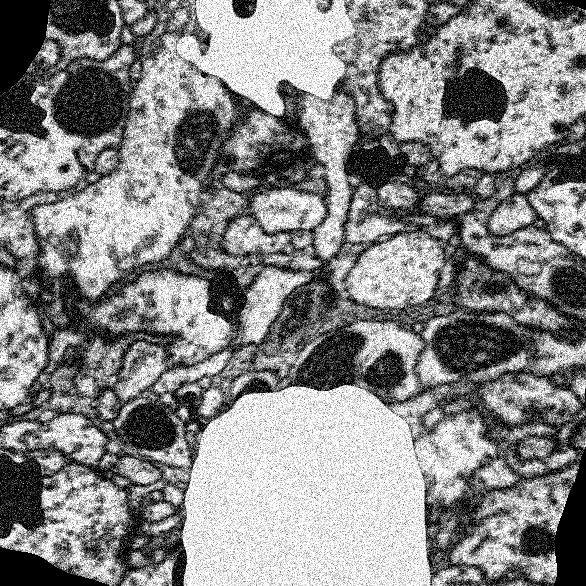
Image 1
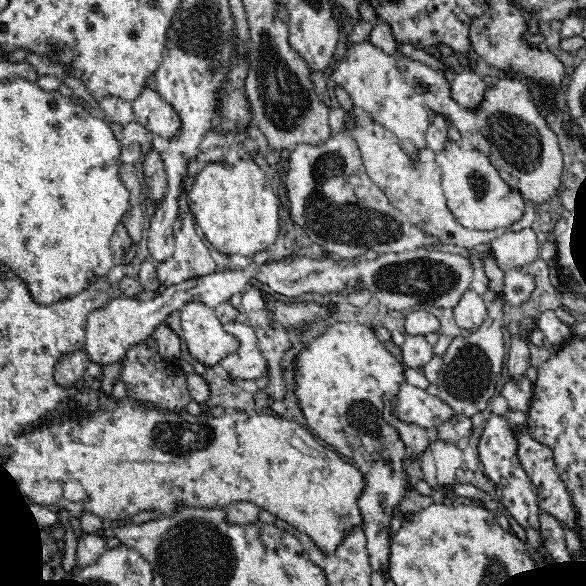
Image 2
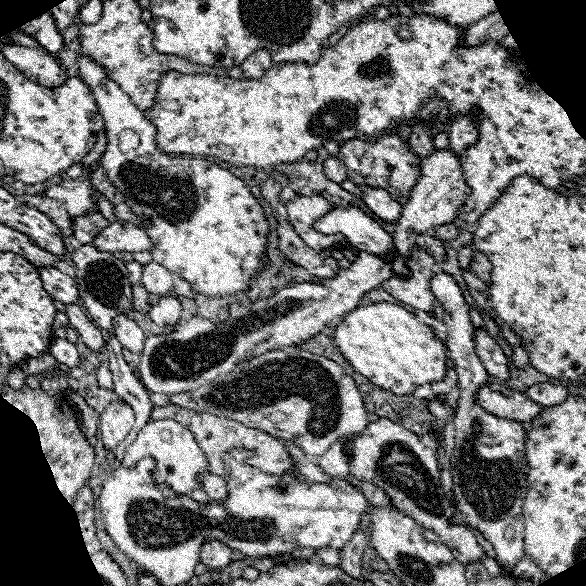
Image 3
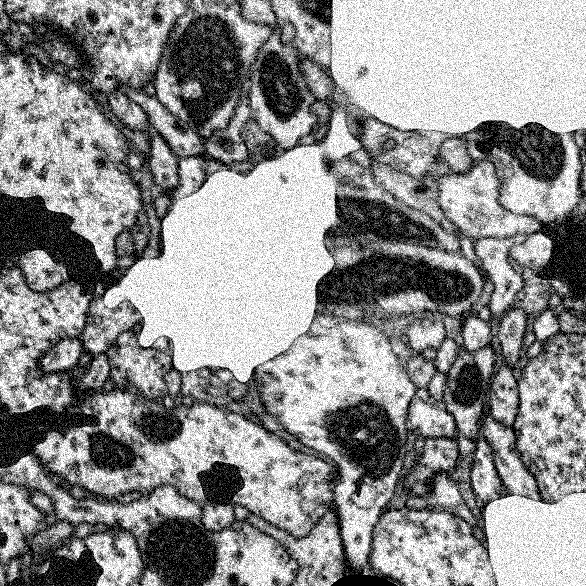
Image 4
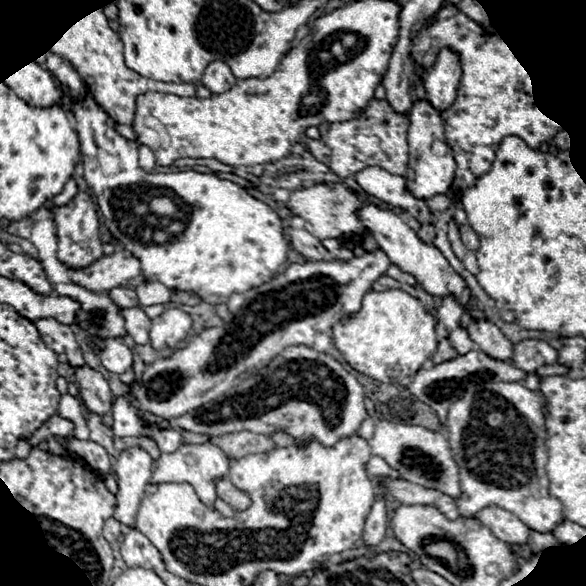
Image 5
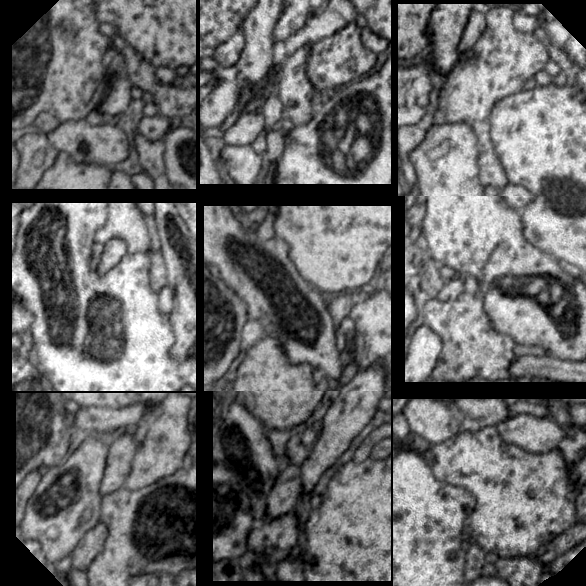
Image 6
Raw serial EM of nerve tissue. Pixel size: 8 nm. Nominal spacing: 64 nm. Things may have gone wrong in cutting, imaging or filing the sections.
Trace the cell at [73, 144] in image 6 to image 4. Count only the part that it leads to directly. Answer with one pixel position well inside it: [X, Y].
[539, 250]

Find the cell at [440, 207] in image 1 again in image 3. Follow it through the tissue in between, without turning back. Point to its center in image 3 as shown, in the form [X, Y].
[494, 361]

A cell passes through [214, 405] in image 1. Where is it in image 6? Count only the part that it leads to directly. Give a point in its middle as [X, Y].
[242, 162]

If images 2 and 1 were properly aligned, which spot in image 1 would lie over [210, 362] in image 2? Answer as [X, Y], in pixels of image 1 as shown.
[261, 205]

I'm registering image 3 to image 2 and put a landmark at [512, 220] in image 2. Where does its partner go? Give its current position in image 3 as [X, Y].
[131, 446]

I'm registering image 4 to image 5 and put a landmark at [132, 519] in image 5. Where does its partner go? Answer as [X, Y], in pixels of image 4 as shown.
[576, 210]

